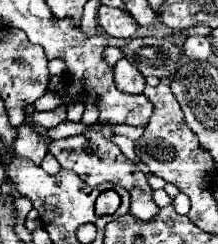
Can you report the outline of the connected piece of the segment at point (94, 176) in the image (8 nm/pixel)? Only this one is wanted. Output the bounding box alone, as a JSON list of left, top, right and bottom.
[49,123,159,221]

